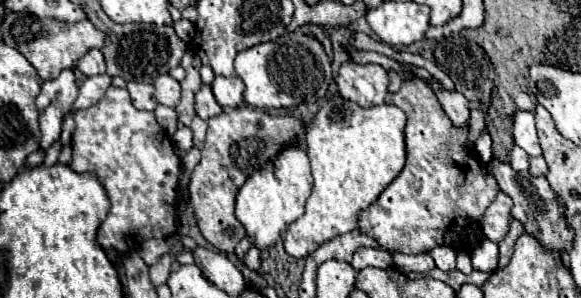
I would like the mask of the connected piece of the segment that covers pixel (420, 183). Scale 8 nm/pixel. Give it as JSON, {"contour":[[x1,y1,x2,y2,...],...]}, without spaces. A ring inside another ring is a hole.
{"contour":[[418,78,402,82,400,90,392,96,392,104,408,116,406,166,378,200,358,214,358,230,374,238,390,254,420,254,436,246,464,248,470,254,472,248,460,244,466,234,464,230,482,222,486,208,500,190,496,178,476,158,474,164,466,164,470,160,468,126,452,124,428,84]]}

